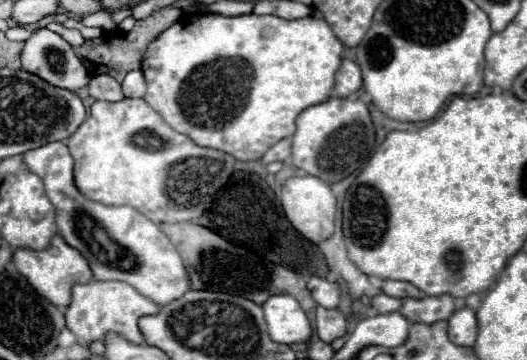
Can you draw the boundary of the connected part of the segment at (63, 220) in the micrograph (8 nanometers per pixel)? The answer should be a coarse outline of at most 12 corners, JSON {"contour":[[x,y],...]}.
{"contour":[[64,142],[24,162],[58,234],[94,280],[158,306],[190,288],[184,262],[136,208],[90,202]]}

